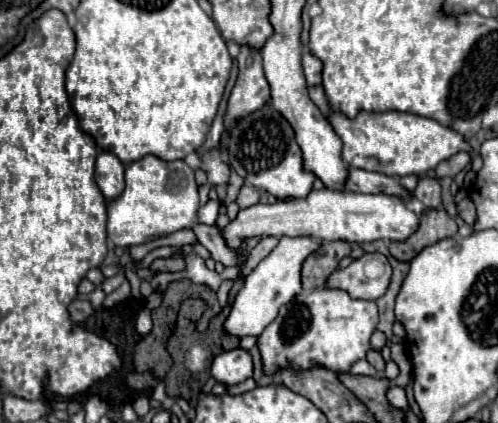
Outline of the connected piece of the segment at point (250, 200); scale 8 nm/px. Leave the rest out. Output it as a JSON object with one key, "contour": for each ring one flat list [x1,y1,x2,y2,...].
{"contour":[[243,186,241,192,239,192,239,196,237,196,239,208,243,210,243,208,249,208,249,206,253,206,253,204,257,204,257,202,259,202,259,192,257,192,257,188,253,188,253,186]]}

